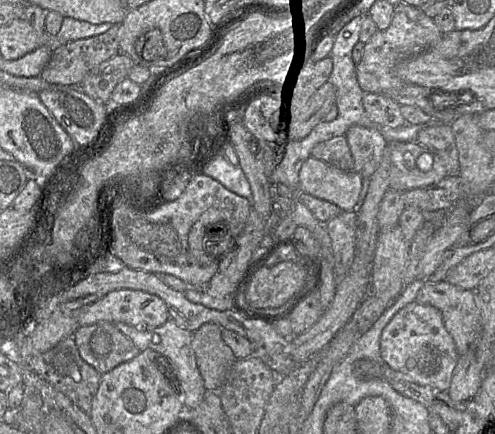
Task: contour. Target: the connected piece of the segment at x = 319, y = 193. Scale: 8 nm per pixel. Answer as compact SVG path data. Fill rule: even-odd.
M310 156L301 166L299 183L301 193L331 202L343 212L352 212L362 189L362 176Z

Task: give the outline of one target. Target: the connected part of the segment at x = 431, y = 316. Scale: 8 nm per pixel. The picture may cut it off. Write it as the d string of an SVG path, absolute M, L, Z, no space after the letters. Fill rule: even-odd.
M415 301L395 314L383 329L380 336L380 357L390 368L404 374L409 381L440 392L447 392L449 389L459 359L454 340L444 326L441 312L433 306Z

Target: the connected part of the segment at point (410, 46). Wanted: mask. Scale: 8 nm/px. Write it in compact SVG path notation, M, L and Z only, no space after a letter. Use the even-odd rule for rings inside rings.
M398 3L394 7L390 26L384 31L378 30L365 43L363 56L356 65L356 78L360 88L365 93L384 94L408 84L396 75L397 64L432 49L439 44L442 37L443 33L433 18L427 16L419 7Z

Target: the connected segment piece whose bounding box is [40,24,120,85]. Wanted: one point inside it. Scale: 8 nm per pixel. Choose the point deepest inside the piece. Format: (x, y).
(69, 63)

